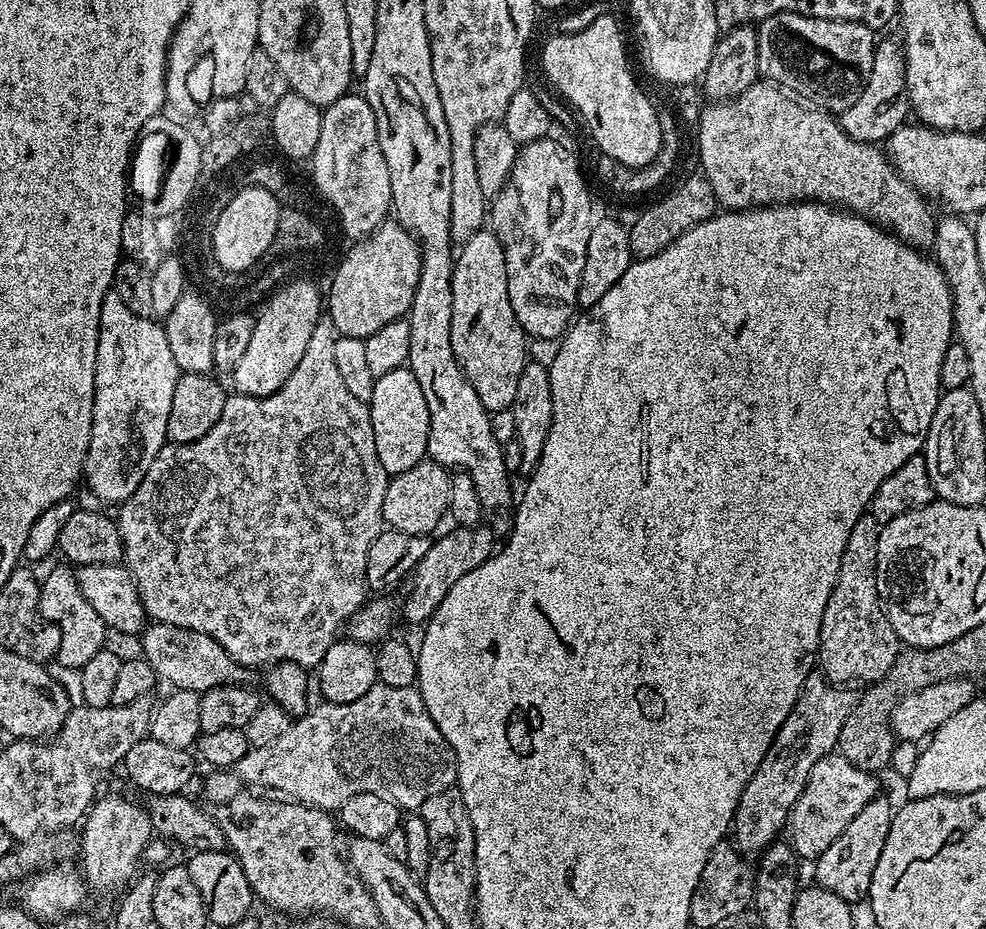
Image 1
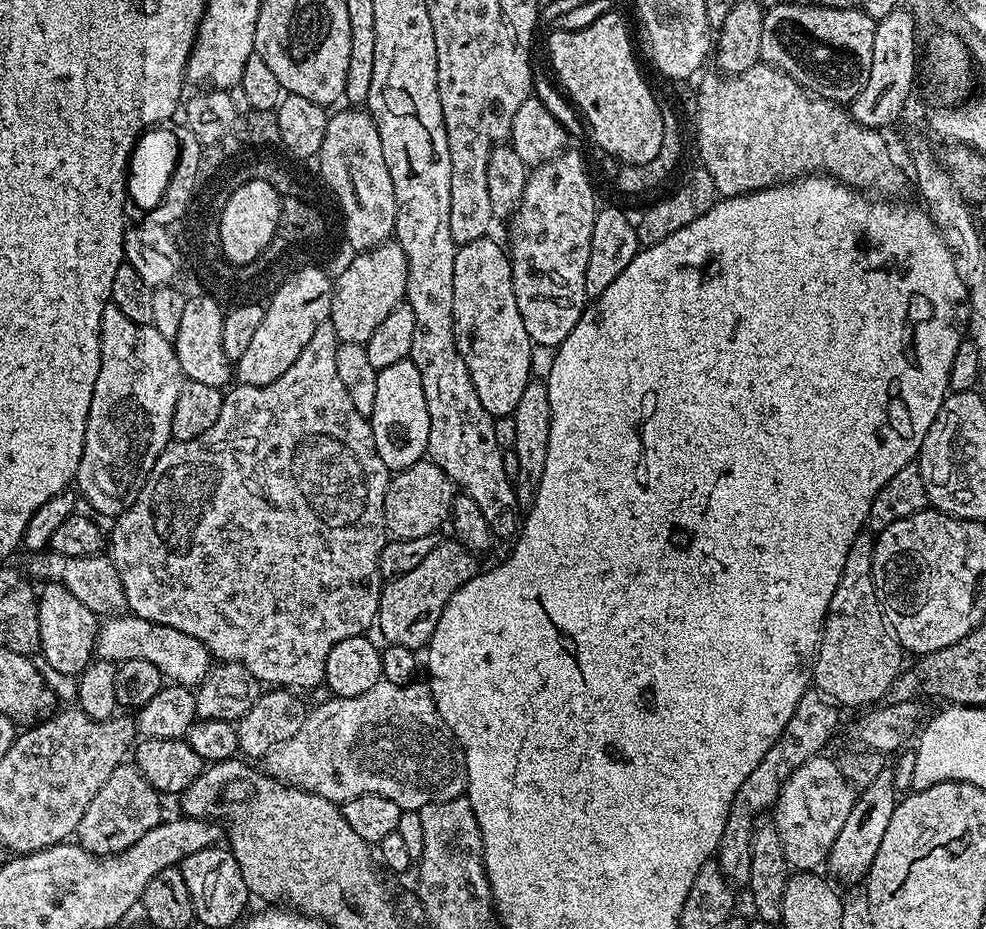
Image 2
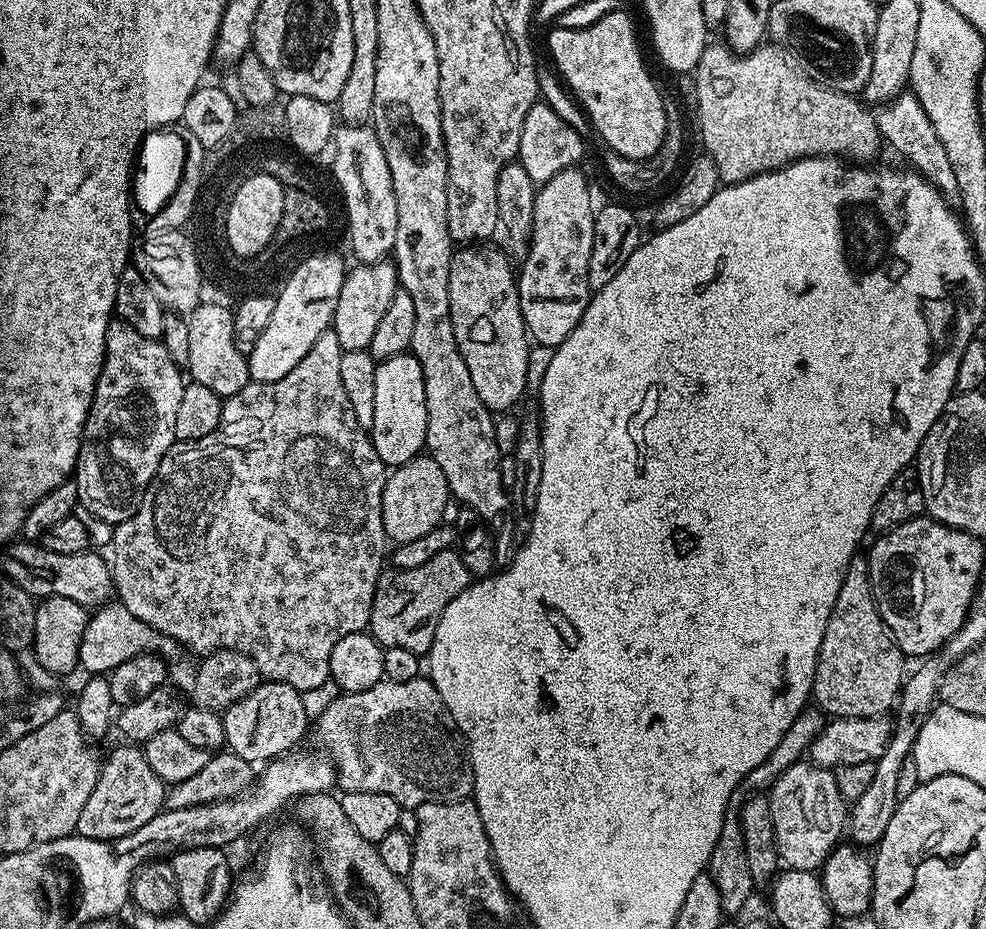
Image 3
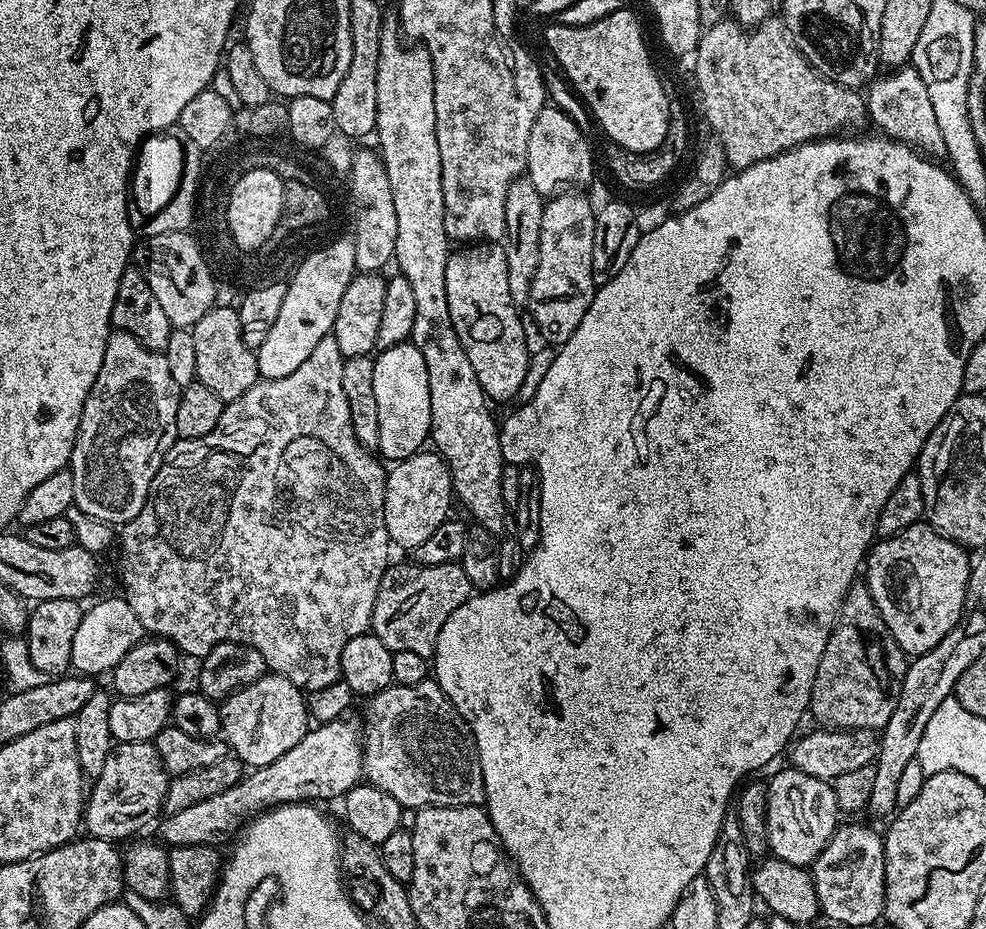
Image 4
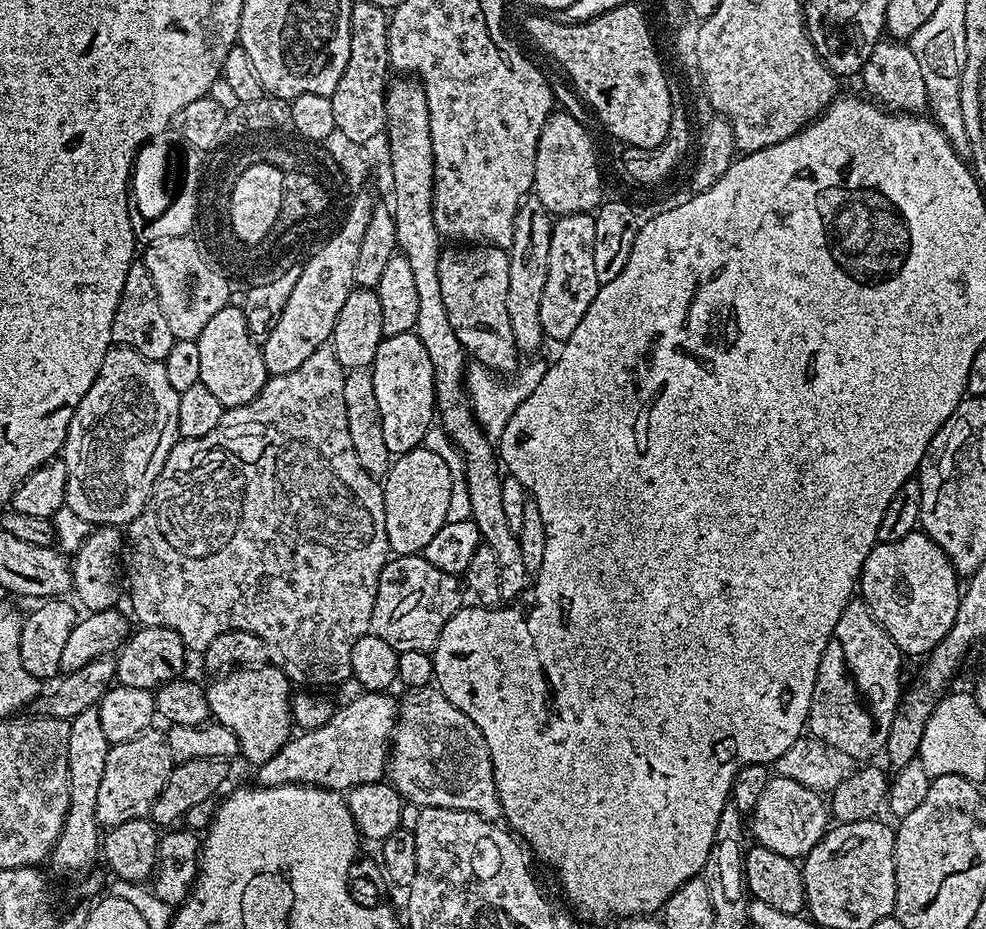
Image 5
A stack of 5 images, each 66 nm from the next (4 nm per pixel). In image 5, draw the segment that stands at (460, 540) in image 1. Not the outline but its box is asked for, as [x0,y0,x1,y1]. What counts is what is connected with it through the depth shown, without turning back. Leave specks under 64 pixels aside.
[371,554,465,653]

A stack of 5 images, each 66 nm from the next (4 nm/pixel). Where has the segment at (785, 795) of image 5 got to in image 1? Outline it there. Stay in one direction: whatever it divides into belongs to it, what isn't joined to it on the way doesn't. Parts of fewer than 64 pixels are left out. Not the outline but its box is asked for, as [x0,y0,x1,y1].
[788,752,879,862]

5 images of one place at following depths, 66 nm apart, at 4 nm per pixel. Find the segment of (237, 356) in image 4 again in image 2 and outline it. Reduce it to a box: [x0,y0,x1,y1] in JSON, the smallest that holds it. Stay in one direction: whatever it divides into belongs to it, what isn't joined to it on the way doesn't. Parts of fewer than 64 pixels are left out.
[174,295,234,390]

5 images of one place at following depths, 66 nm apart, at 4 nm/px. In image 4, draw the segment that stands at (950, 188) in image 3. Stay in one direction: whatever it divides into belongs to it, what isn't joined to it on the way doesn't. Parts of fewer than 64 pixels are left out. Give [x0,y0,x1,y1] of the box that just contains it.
[865,66,946,158]

